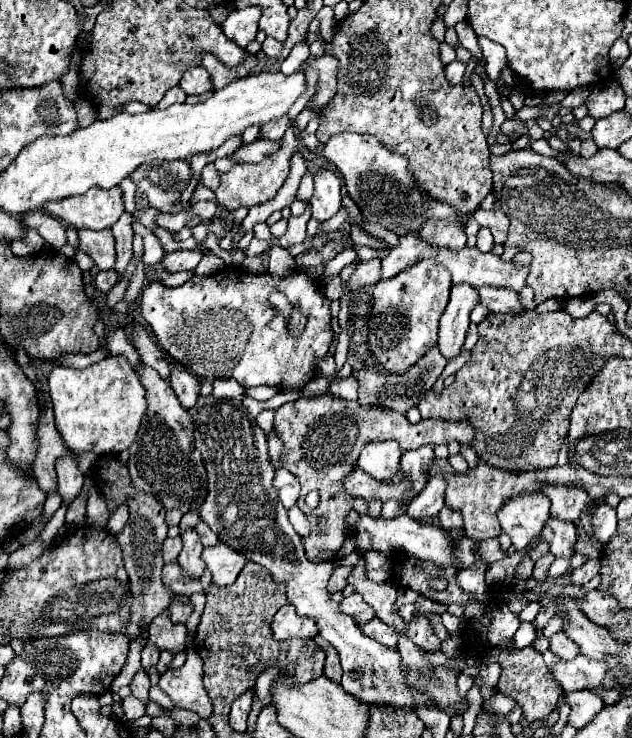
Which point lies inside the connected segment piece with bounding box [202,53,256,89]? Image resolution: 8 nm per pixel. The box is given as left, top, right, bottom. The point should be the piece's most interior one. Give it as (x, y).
(220, 74)

